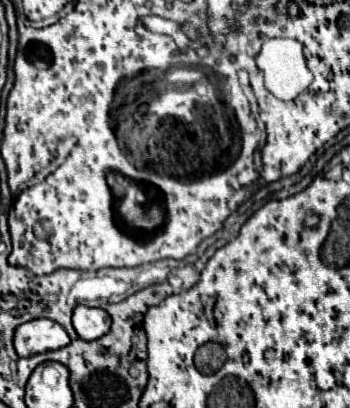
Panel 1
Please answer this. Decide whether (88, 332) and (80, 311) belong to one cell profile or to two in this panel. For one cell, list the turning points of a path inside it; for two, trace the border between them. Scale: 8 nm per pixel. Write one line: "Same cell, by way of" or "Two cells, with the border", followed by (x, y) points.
Same cell, by way of (81, 324)

